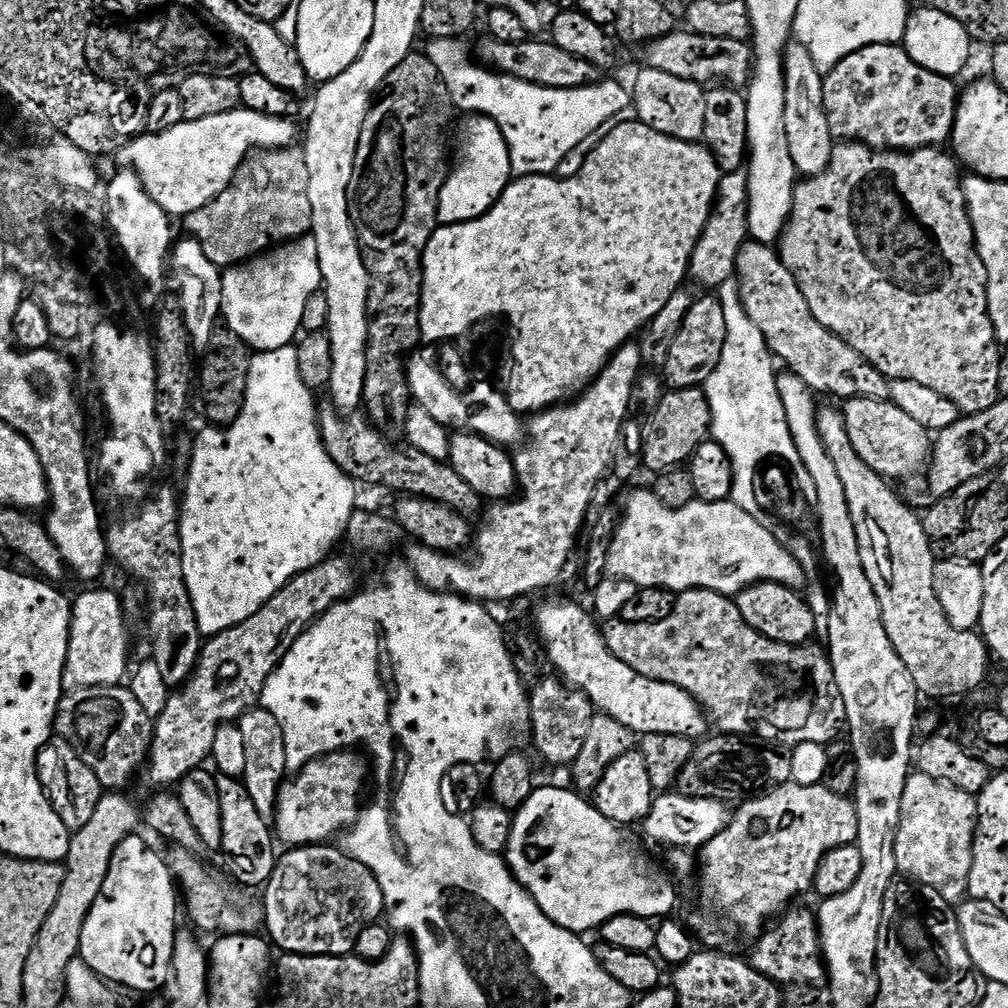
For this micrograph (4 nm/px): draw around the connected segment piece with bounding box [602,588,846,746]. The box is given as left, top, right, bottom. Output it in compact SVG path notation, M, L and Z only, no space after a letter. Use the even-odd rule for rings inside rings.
M692 588L677 595L674 610L670 610L670 615L662 618L662 622L631 624L617 618L607 621L602 631L604 644L614 658L622 658L630 670L638 670L638 674L646 678L686 690L686 694L700 703L717 733L767 740L781 746L795 746L802 742L828 746L839 741L840 731L845 731L846 706L827 651L821 645L819 648L816 642L798 646L770 642L770 638L758 634L758 630L746 626L746 618L738 614L738 606L731 596Z

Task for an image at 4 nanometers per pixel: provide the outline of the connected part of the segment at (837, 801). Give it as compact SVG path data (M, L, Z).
M789 782L773 792L749 798L737 808L740 809L731 813L726 827L698 852L700 909L686 924L708 950L732 950L743 940L759 940L789 905L799 901L796 899L803 892L813 891L824 855L835 848L855 844L858 834L855 803L849 797L834 794L834 790L826 790L823 784L798 786Z

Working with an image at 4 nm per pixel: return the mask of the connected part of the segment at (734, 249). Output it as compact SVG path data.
M744 170L725 172L720 177L716 202L702 230L702 238L698 238L698 246L694 246L694 254L690 258L688 275L691 283L704 288L700 290L719 290L735 277L736 259L748 239L748 173Z

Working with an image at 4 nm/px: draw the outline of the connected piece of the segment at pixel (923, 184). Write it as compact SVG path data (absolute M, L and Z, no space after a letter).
M837 143L832 149L830 166L826 166L823 174L801 179L797 183L792 217L779 238L778 251L786 270L794 274L798 290L802 290L802 298L806 298L806 306L810 306L810 314L814 314L814 318L818 318L818 322L822 322L826 330L842 338L846 346L854 346L854 350L858 350L858 354L862 354L862 358L866 358L866 362L870 362L870 366L887 376L889 381L919 382L920 385L942 394L942 398L950 398L957 413L975 414L990 410L990 406L994 406L997 400L1001 399L998 370L1002 352L998 347L994 326L990 322L986 298L986 266L982 266L982 258L976 249L974 230L964 197L962 172L957 161L948 152L947 154L936 146L921 148L919 152L885 152L870 148L867 144Z

